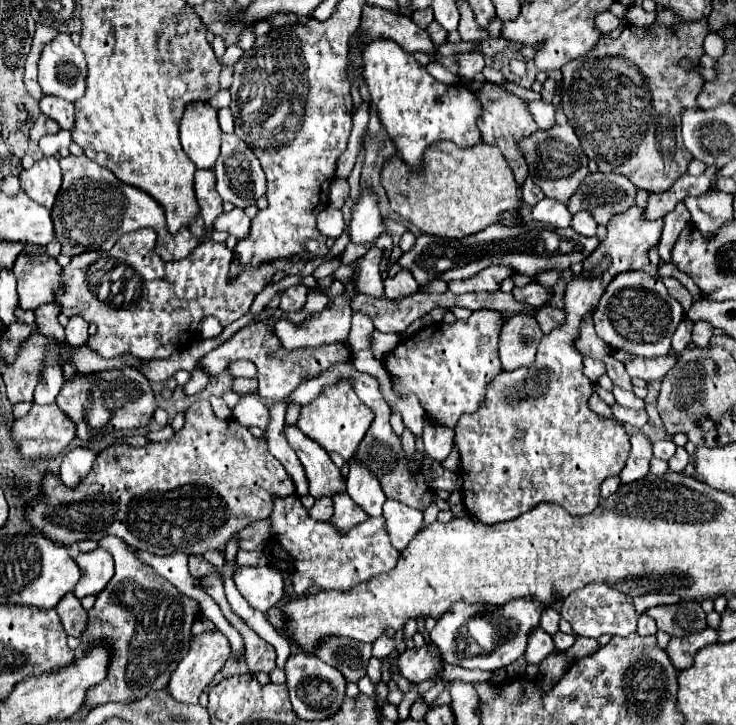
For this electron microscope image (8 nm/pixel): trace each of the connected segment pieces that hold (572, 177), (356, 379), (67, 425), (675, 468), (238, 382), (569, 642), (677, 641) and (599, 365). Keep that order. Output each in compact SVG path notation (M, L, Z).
M569 124L553 126L549 130L537 130L529 138L517 142L517 150L523 154L529 168L529 176L533 176L533 182L543 190L543 194L563 204L567 204L567 198L571 198L575 186L579 186L579 182L589 174L589 158L583 154L581 142Z
M341 362L341 364L335 364L335 366L327 368L327 370L323 370L319 376L315 376L315 378L311 378L311 380L305 380L303 386L299 386L299 388L291 394L291 400L303 406L305 402L311 402L315 396L319 396L323 388L337 384L339 378L349 380L351 386L353 386L353 390L355 390L355 394L357 394L357 396L365 402L365 406L369 406L369 408L373 410L373 414L375 414L375 420L371 422L371 426L369 426L369 430L367 430L363 442L361 442L359 448L357 448L357 456L361 458L361 462L365 462L365 464L377 474L377 478L379 478L379 482L381 482L381 486L383 486L385 496L391 498L391 500L399 500L399 502L403 502L403 504L407 504L407 506L415 506L415 508L419 508L419 510L425 510L425 508L431 504L431 500L437 500L439 508L449 508L449 504L447 504L445 500L439 500L439 498L433 496L433 492L431 492L431 488L427 486L427 482L425 482L425 478L423 478L421 472L419 472L417 478L409 474L409 470L407 470L407 460L405 460L405 452L403 452L403 448L401 448L401 440L395 436L395 432L391 430L391 424L389 424L391 410L389 410L387 402L383 402L383 396L381 396L381 390L379 390L379 384L375 382L375 378L371 378L369 374L363 374L363 372L355 370L355 366L353 366L351 362Z
M33 404L29 414L15 422L13 434L25 458L53 458L75 438L75 424L57 404Z
M677 448L677 452L669 460L669 470L671 472L683 472L683 468L687 466L687 460L689 460L689 454L685 452L685 448Z
M235 378L233 382L233 390L239 394L247 394L247 392L257 392L257 380L247 380L247 378Z
M559 632L559 634L553 636L553 642L555 642L555 648L557 648L559 652L565 652L569 646L573 646L575 636L573 636L573 634L563 634L563 632Z
M705 628L699 634L689 634L687 638L671 638L665 652L669 654L673 666L677 670L687 670L693 666L693 656L707 644L717 642L717 632L713 628Z
M585 358L583 360L583 374L591 380L597 382L597 378L601 374L605 374L605 364L601 360L593 360L593 358Z

